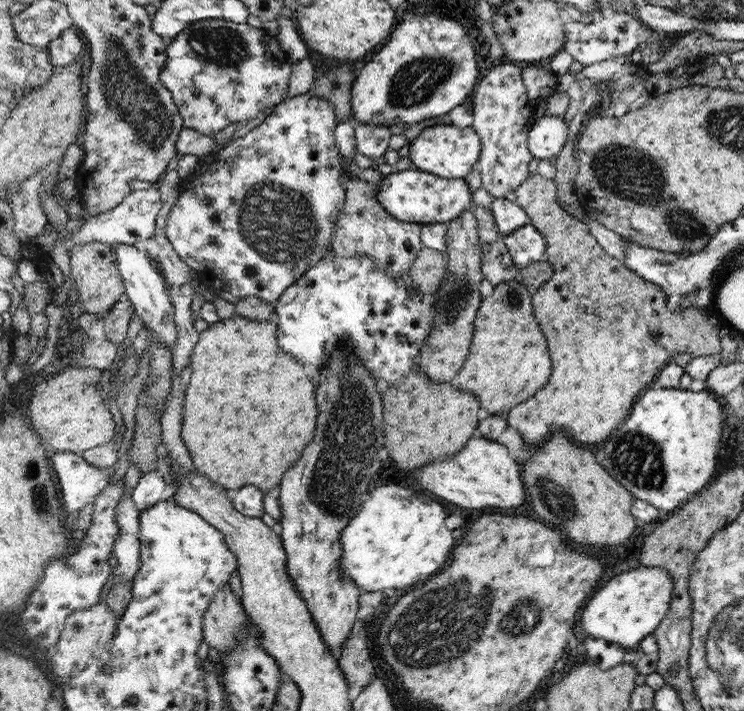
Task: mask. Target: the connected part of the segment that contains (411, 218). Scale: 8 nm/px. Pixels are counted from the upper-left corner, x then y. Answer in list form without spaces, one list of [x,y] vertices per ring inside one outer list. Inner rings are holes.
[[[394,170],[393,172],[386,171],[386,176],[378,183],[379,192],[378,199],[383,207],[387,209],[396,220],[408,221],[421,226],[434,223],[448,223],[451,220],[458,219],[459,215],[464,214],[468,208],[474,206],[472,194],[465,178],[448,179],[438,177],[428,172],[416,170]]]

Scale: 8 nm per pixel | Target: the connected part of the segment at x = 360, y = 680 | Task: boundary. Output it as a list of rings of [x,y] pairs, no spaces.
[[[360,626],[353,629],[353,635],[347,638],[347,643],[340,650],[340,668],[346,675],[347,683],[364,688],[372,680],[374,666],[370,662],[370,652],[366,648],[366,630],[356,632]]]

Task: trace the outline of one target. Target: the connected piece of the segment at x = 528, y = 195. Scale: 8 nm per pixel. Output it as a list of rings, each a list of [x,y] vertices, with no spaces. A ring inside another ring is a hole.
[[[530,174],[516,188],[515,195],[515,203],[526,211],[530,223],[547,239],[545,258],[553,268],[553,275],[548,282],[533,290],[532,295],[536,296],[536,316],[540,316],[544,336],[548,336],[548,352],[552,352],[552,360],[556,360],[556,372],[552,372],[552,384],[548,384],[540,396],[532,396],[532,400],[511,408],[506,418],[507,426],[514,428],[529,447],[544,442],[558,430],[567,430],[569,436],[580,444],[602,442],[620,422],[624,422],[636,394],[644,390],[646,384],[682,352],[682,348],[692,346],[696,356],[720,354],[720,320],[706,316],[697,306],[677,308],[678,312],[670,314],[664,289],[608,253],[591,232],[590,225],[573,217],[559,204],[555,179]]]

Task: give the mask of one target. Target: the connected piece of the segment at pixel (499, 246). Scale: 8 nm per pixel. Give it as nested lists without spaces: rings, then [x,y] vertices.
[[[501,238],[489,243],[488,252],[484,256],[482,271],[485,278],[494,287],[503,282],[519,279],[520,277],[520,270],[514,264],[508,247]]]

